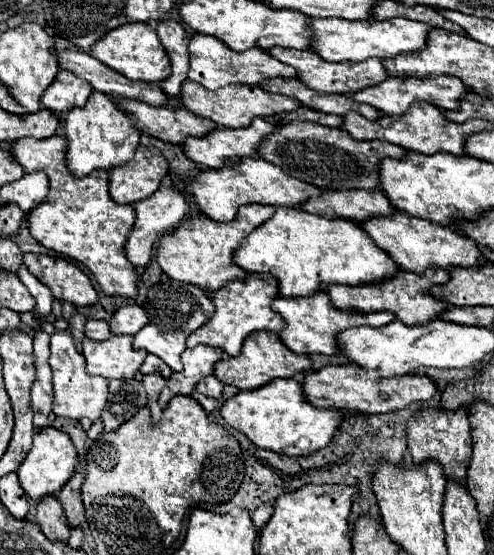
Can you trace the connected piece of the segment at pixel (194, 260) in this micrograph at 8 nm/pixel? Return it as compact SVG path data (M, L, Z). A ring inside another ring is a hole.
M246 204L238 208L238 214L232 222L214 222L204 214L198 214L194 218L186 218L178 224L176 230L164 234L160 238L160 246L156 250L156 260L162 268L162 272L178 282L194 284L206 292L218 290L228 280L244 280L246 272L240 270L232 262L232 252L240 246L240 242L260 224L264 224L272 214L274 206L262 206L262 204Z

